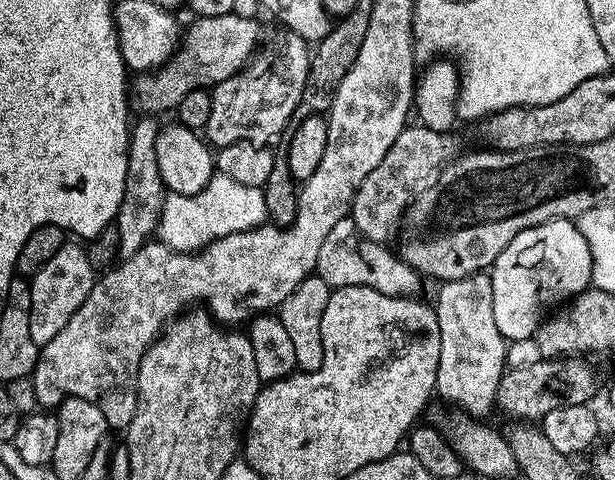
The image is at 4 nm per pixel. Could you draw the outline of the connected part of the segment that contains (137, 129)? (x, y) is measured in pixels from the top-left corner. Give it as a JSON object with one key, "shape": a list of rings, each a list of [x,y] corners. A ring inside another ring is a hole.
{"shape":[[[142,117],[130,128],[130,152],[128,153],[128,173],[124,181],[124,197],[118,210],[116,226],[120,233],[120,252],[123,256],[135,255],[145,243],[151,242],[158,230],[162,216],[162,203],[166,200],[167,190],[160,177],[160,165],[156,159],[156,141],[160,130],[159,120]]]}

